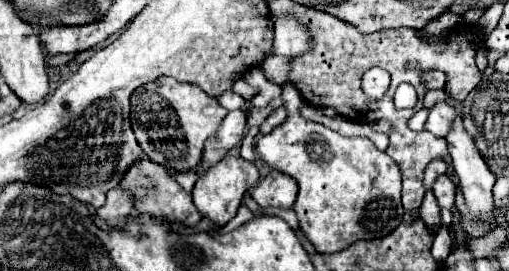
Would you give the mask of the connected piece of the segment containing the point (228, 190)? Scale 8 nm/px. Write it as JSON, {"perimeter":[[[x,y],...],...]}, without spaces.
{"perimeter":[[[225,155],[219,163],[215,163],[213,167],[209,167],[195,183],[193,187],[193,203],[199,207],[199,211],[211,219],[217,225],[225,225],[227,221],[231,221],[241,205],[241,199],[245,195],[247,189],[251,189],[259,179],[259,171],[253,163],[241,159],[239,155]]]}

